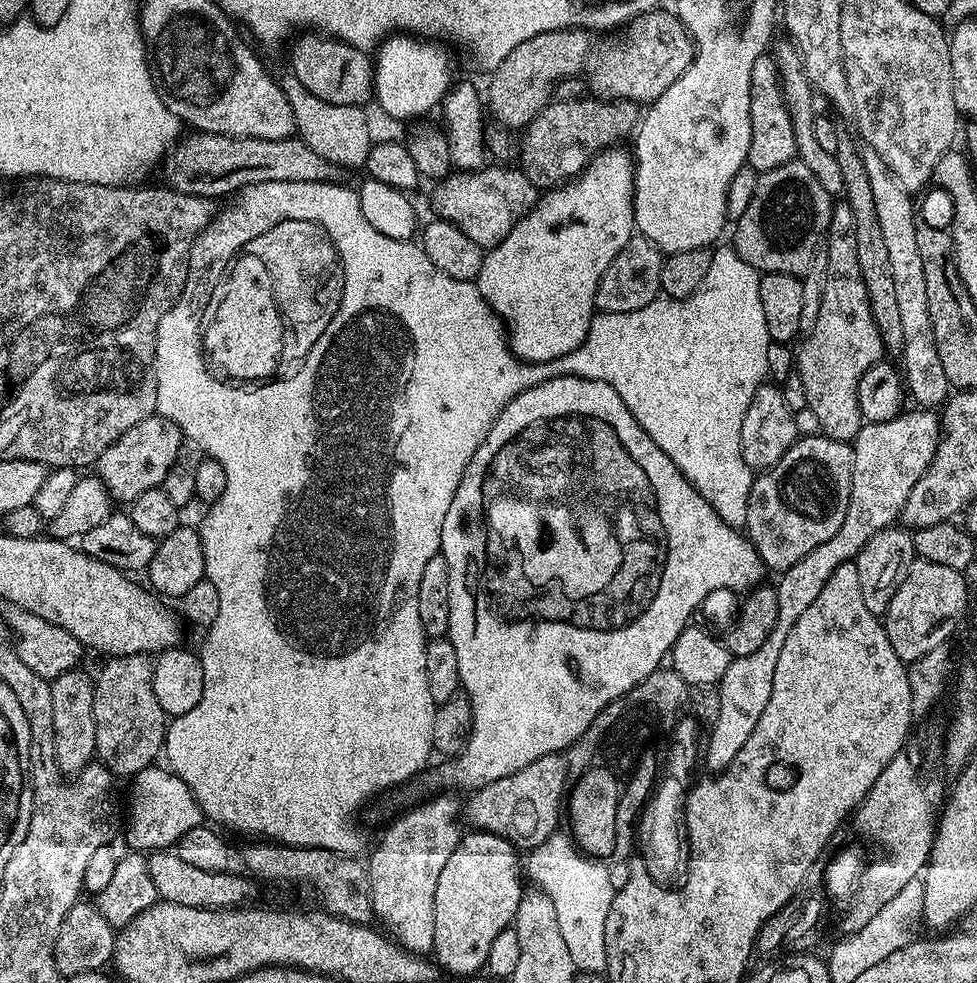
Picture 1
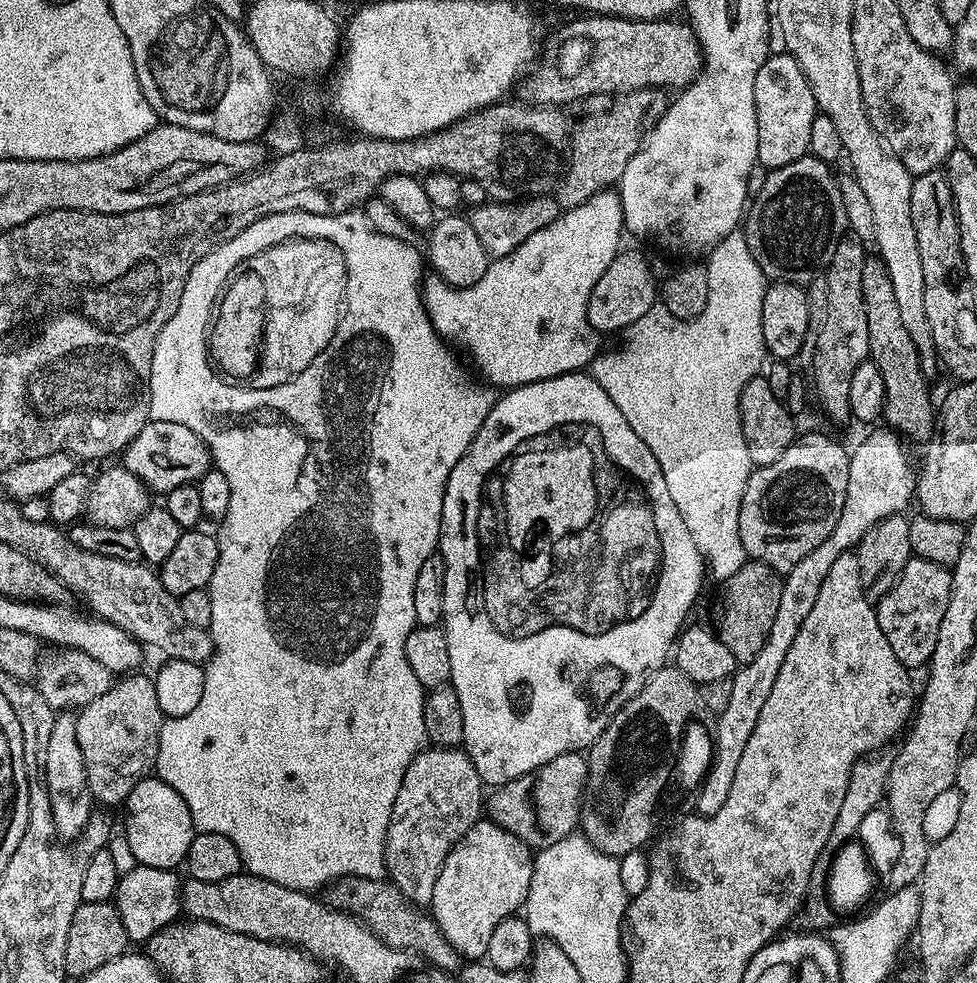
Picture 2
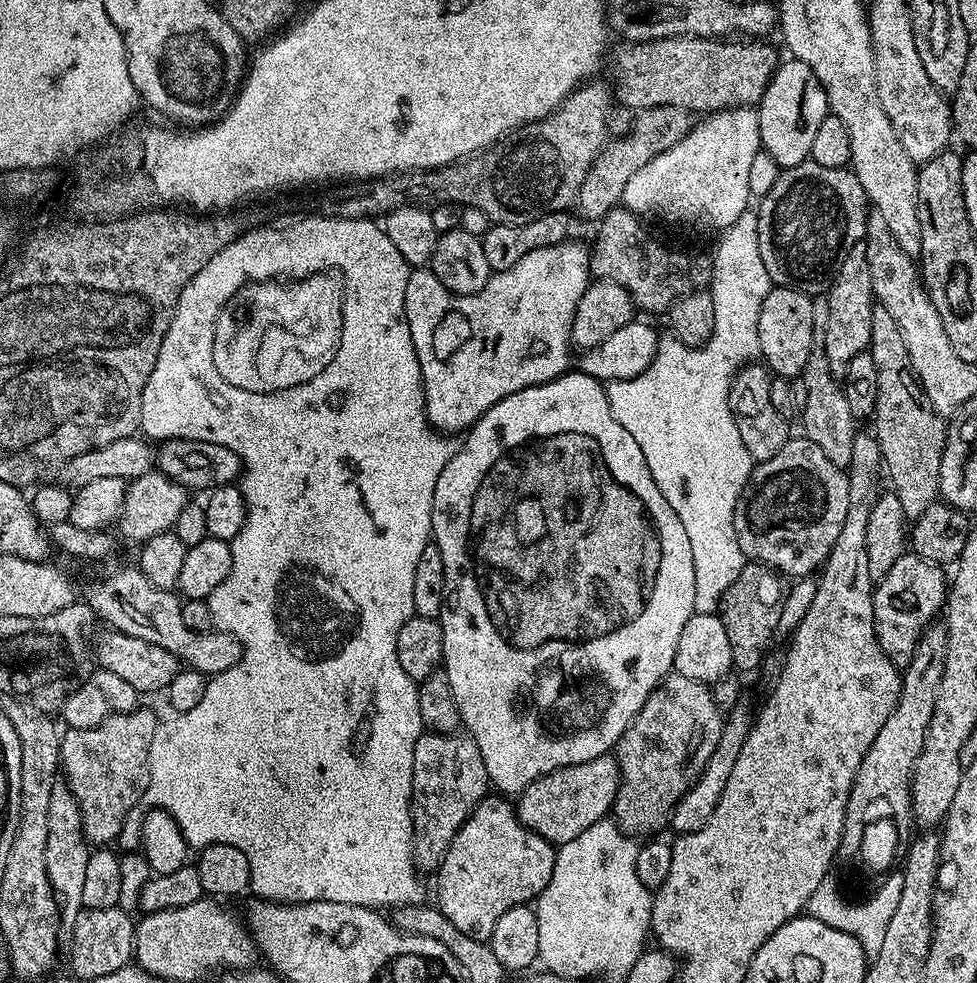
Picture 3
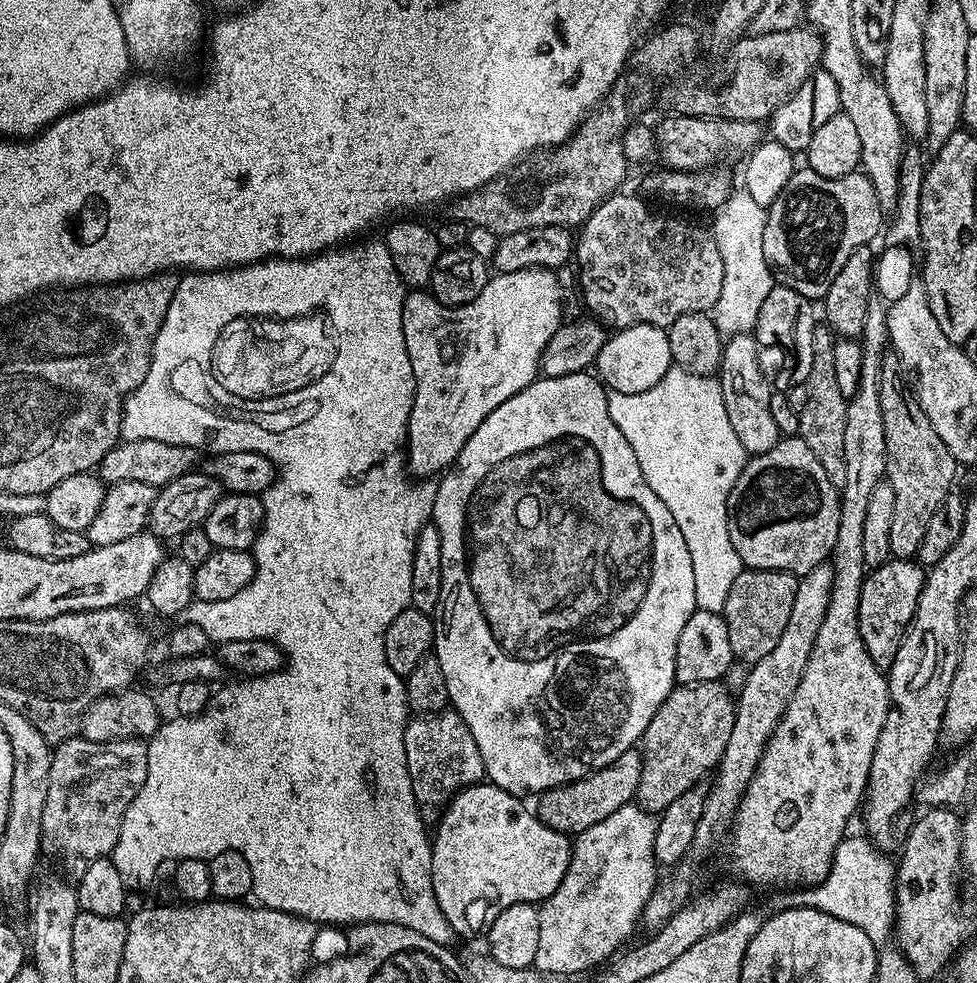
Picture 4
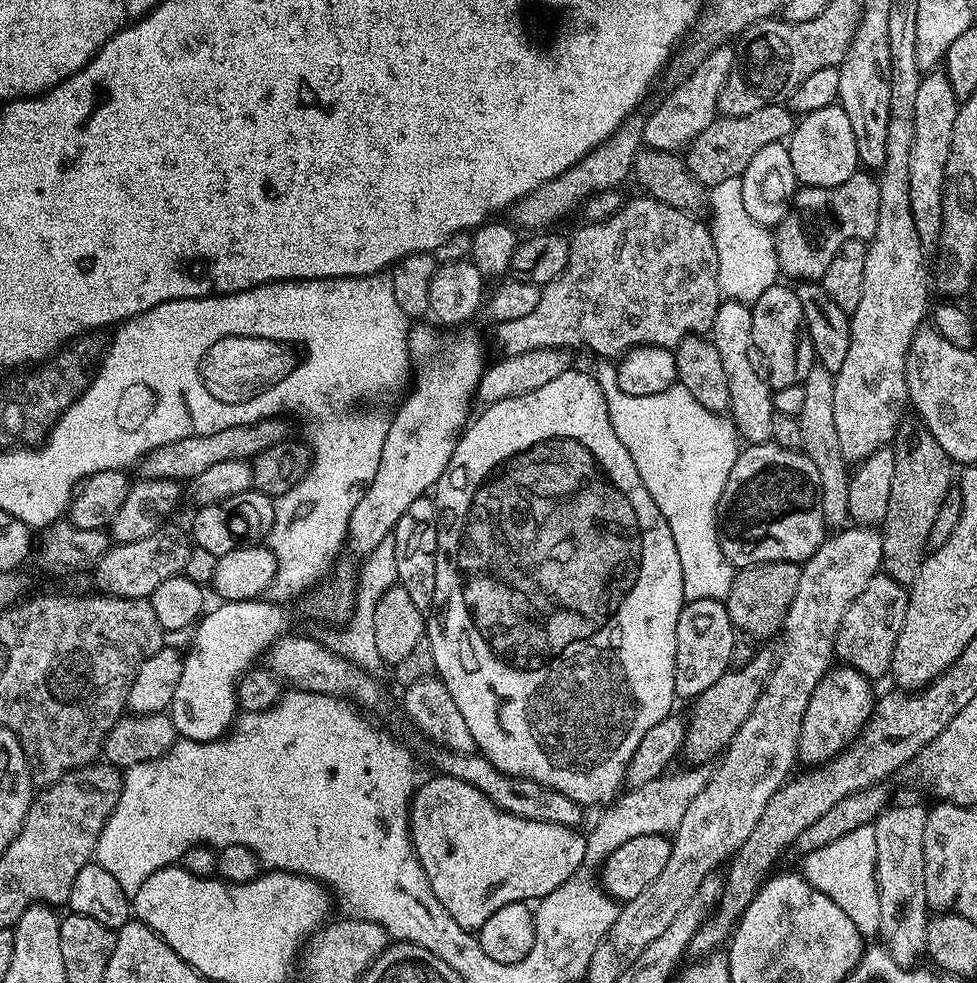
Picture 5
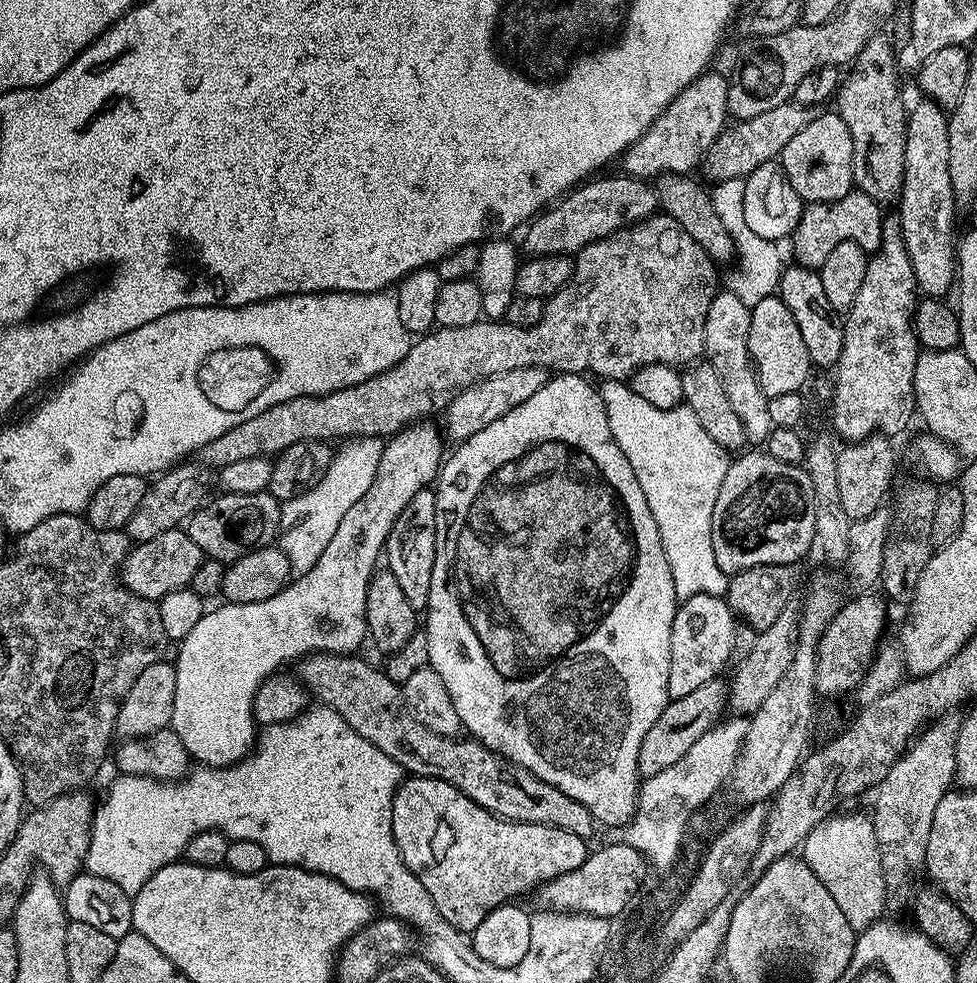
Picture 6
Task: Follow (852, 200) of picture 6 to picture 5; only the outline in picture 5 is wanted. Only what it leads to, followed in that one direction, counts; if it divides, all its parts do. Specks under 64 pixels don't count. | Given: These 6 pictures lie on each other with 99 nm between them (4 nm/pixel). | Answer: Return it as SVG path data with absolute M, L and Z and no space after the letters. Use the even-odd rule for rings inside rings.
M864 170L857 171L856 175L850 177L842 186L837 188L806 188L803 186L795 189L790 203L787 205L787 212L774 228L774 239L776 242L776 266L781 273L789 276L787 279L802 280L800 282L820 282L826 274L826 268L851 240L869 241L878 230L878 190L879 183L868 176Z

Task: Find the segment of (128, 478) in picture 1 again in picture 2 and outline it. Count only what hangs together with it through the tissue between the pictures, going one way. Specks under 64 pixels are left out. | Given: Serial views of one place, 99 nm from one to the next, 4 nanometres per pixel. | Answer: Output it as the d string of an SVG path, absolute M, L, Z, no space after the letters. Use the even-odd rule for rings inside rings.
M149 419L142 430L138 430L138 434L124 449L122 459L123 467L128 468L130 474L134 474L145 488L157 494L174 490L174 486L199 481L213 463L212 453L204 445L202 438L194 434L194 430L190 430L190 426L154 419Z

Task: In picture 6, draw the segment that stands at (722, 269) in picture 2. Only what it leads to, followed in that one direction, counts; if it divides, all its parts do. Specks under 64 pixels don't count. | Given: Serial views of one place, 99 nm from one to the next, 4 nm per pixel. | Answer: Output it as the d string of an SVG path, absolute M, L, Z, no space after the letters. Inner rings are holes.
M721 180L715 185L716 189L711 189L712 205L714 210L718 210L718 218L722 218L723 224L731 224L728 233L732 236L733 243L736 244L734 253L735 263L740 263L736 268L736 273L729 278L726 284L727 291L733 292L746 305L754 305L762 302L762 298L773 295L780 287L780 252L773 241L758 237L746 226L742 210L741 200L745 193L746 186L744 180ZM622 380L603 381L598 391L606 406L610 434L614 434L614 442L618 442L622 454L626 454L626 462L630 462L634 478L638 478L646 502L650 502L650 514L654 514L654 522L658 522L677 601L683 602L698 594L724 596L730 576L714 562L712 515L722 478L726 478L729 453L702 430L698 414L687 406L658 410L658 406L650 406L646 398L638 398Z

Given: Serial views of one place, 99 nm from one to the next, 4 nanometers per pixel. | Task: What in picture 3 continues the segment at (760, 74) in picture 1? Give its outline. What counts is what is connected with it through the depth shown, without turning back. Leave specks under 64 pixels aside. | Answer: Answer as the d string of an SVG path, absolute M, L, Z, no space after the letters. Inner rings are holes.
M788 58L788 61L777 63L776 73L770 78L766 90L762 94L758 105L758 115L760 118L760 147L767 152L774 160L780 170L793 168L809 159L812 155L814 138L818 131L818 126L830 115L826 90L819 84L814 71L806 62L795 58Z

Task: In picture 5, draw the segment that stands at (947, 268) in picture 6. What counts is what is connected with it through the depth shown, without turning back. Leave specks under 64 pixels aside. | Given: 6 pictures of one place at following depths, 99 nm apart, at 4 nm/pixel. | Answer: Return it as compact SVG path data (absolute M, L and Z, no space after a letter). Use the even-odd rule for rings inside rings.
M928 70L921 75L918 95L914 98L914 146L910 154L910 206L914 214L914 224L925 242L935 241L940 233L940 202L944 193L944 167L950 158L950 138L954 138L954 118L958 107L953 81L943 71Z

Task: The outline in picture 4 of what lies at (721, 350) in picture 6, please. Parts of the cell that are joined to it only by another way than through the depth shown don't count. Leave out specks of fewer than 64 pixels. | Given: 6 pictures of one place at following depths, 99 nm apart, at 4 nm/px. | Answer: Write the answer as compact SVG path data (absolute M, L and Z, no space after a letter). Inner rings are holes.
M738 332L724 340L718 373L722 402L726 402L726 418L730 418L730 426L734 426L734 434L738 434L738 442L742 442L749 457L766 454L766 450L773 448L782 439L778 425L770 415L770 398L774 388L768 385L764 377L760 355L762 349L756 343L755 335L752 332Z

